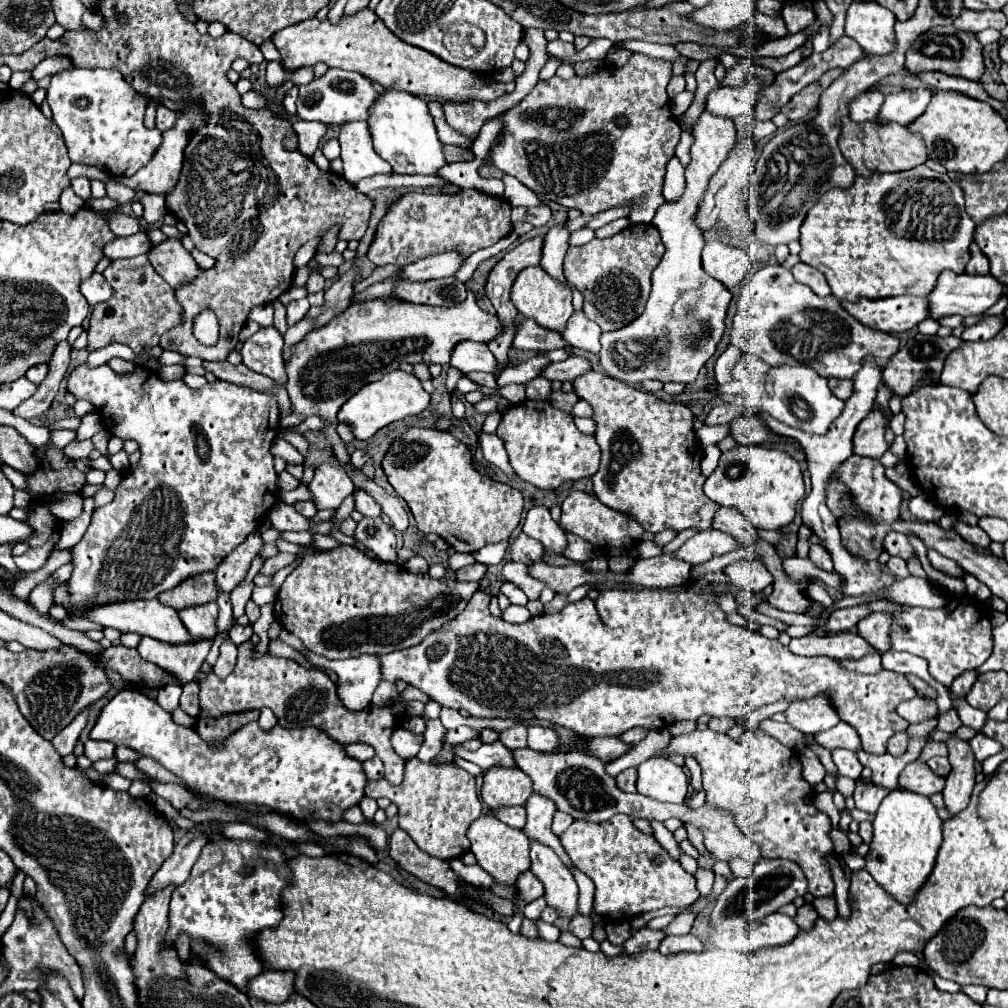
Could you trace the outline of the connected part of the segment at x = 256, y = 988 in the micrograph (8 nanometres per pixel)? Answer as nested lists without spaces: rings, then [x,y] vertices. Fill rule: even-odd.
[[[266,971],[250,981],[250,997],[284,1003],[294,993],[294,971]]]

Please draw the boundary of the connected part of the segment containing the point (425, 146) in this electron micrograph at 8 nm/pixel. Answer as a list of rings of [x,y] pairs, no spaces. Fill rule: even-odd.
[[[406,91],[380,93],[368,119],[368,127],[374,139],[376,153],[392,165],[394,173],[406,175],[436,175],[446,165],[442,143],[436,135],[436,127],[428,105]]]

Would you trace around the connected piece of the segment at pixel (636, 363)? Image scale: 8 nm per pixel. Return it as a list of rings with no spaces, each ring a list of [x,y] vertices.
[[[702,111],[694,123],[694,145],[690,149],[692,163],[686,169],[686,191],[676,203],[664,203],[652,223],[662,235],[666,253],[652,273],[652,291],[644,313],[630,325],[602,333],[600,365],[606,375],[624,381],[640,383],[646,379],[690,383],[698,371],[714,355],[716,345],[724,335],[724,319],[730,305],[730,291],[720,287],[702,271],[700,255],[704,247],[702,231],[694,223],[698,203],[708,187],[708,179],[716,173],[720,163],[728,157],[736,143],[736,127],[732,119]]]

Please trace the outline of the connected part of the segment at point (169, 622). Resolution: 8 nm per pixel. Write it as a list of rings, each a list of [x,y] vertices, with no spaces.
[[[150,599],[150,601],[134,601],[134,603],[112,603],[106,607],[92,607],[90,611],[86,611],[86,617],[104,625],[104,627],[114,627],[122,633],[138,633],[142,637],[152,637],[158,639],[162,643],[170,643],[170,645],[182,645],[182,643],[194,643],[200,639],[194,639],[186,627],[182,625],[178,611],[174,611],[168,605],[162,605],[158,599]]]

